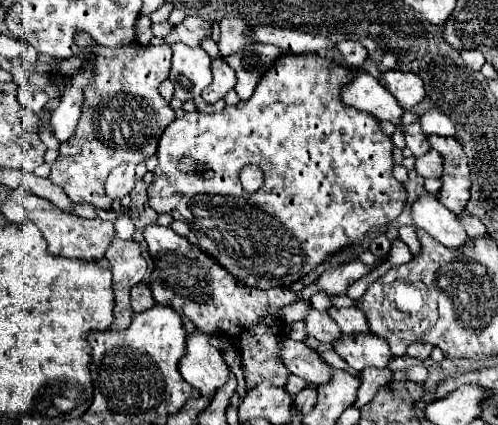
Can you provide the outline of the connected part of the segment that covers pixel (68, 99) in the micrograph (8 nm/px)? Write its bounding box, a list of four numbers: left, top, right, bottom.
[50,71,90,141]

